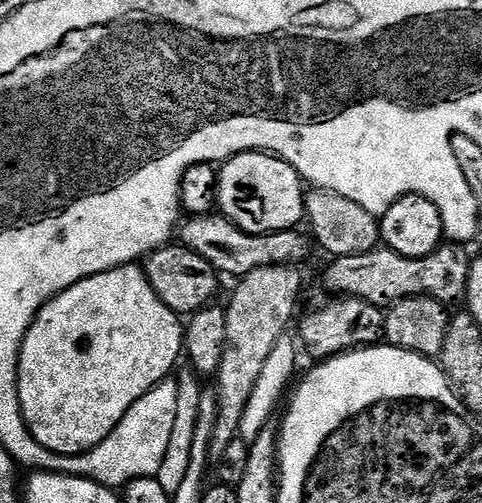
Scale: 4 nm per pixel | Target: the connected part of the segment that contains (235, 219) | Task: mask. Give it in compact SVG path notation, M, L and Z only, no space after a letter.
M240 152L220 165L217 203L224 217L251 235L296 229L306 219L306 189L300 174L285 160L267 152Z

